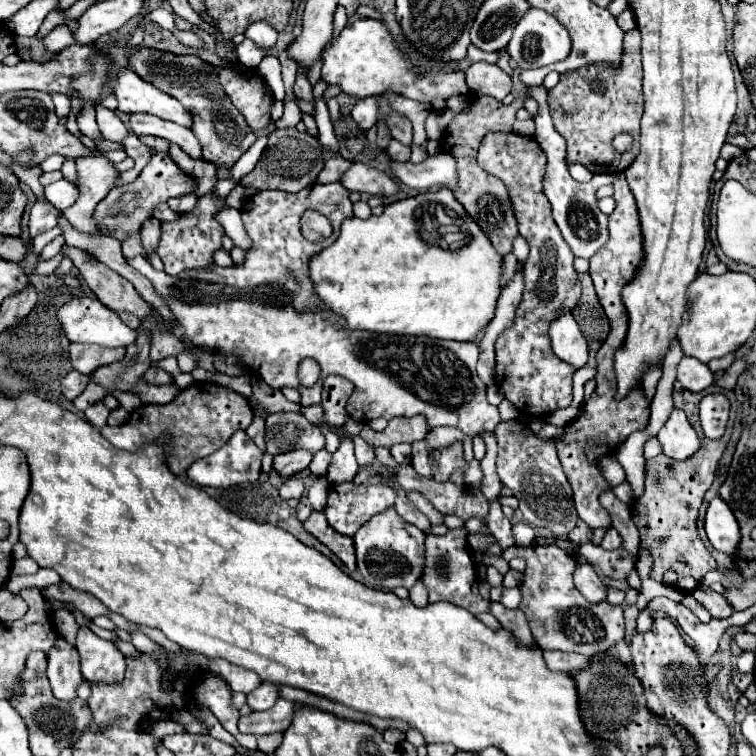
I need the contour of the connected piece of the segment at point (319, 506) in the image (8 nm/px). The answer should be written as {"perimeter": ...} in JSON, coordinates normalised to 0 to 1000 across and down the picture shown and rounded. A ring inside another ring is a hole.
{"perimeter":[[[417,634],[406,649],[409,655],[409,665],[417,676],[427,676],[430,665],[433,665],[433,652],[435,652],[435,636],[430,634]]]}

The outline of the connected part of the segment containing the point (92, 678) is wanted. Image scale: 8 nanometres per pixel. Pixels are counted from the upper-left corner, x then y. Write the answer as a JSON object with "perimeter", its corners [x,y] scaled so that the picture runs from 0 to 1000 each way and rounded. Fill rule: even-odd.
{"perimeter":[[[104,829],[99,856],[107,866],[107,893],[115,903],[157,903],[165,893],[165,869],[160,861],[115,829]]]}

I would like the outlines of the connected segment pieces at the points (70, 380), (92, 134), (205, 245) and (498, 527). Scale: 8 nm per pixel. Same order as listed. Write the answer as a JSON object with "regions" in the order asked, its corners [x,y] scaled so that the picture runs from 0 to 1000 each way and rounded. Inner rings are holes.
{"regions":[[[[94,491],[94,493],[89,493],[89,499],[81,504],[81,517],[83,517],[83,522],[86,522],[91,530],[97,530],[102,522],[107,522],[107,520],[112,517],[115,507],[118,507],[118,499],[115,499],[115,496],[110,496],[110,493],[104,493],[104,491]]],[[[110,147],[110,149],[104,152],[102,163],[104,163],[104,171],[107,171],[107,176],[110,176],[110,179],[115,179],[115,181],[118,181],[118,184],[123,184],[123,187],[134,184],[131,171],[126,168],[126,152],[118,152],[118,147]]],[[[279,250],[274,258],[261,263],[261,271],[250,282],[242,282],[234,292],[213,295],[213,316],[205,335],[213,340],[221,364],[237,364],[239,358],[247,358],[247,356],[271,356],[282,348],[282,335],[295,327],[292,316],[298,311],[284,284],[298,274],[300,274],[298,263],[292,263],[284,255],[284,250]]],[[[649,660],[647,665],[649,665],[649,673],[647,673],[647,684],[644,684],[644,697],[652,705],[652,710],[657,713],[657,721],[663,724],[663,729],[668,729],[681,721],[679,708],[676,708],[676,689],[665,681],[657,660]]]]}

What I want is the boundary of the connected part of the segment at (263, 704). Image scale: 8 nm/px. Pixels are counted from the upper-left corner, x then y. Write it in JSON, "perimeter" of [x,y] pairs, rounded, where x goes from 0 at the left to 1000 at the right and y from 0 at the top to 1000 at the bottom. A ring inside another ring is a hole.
{"perimeter":[[[345,903],[340,911],[327,917],[327,930],[335,935],[335,940],[353,940],[364,933],[369,925],[369,909],[358,903]]]}

